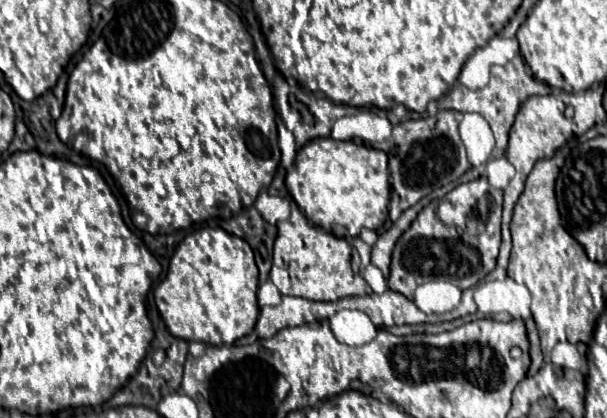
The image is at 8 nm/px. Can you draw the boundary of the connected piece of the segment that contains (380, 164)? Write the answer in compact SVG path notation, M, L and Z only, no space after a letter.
M330 137L312 139L306 143L294 161L294 169L286 175L286 189L302 209L302 213L318 227L336 237L358 237L362 229L380 229L388 217L390 201L390 171L386 173L388 157L384 151L368 149L366 145L356 145L354 141L336 141Z

